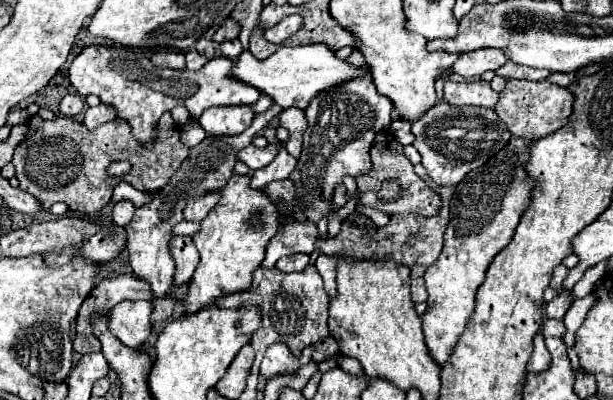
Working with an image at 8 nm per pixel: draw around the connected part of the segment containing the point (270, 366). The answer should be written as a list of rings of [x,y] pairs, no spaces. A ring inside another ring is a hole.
[[[275,344],[275,348],[267,348],[261,362],[261,376],[275,378],[279,374],[289,374],[299,370],[299,358],[293,356],[285,344]]]

